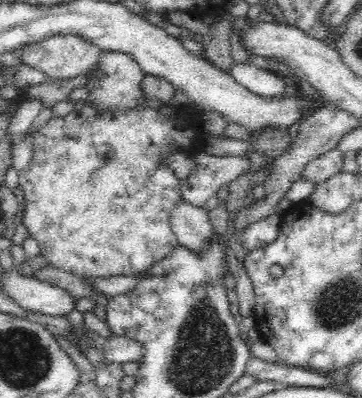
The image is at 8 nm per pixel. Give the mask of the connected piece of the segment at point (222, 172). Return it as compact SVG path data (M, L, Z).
M200 150L196 152L193 159L196 168L186 180L181 181L181 191L182 200L195 208L205 208L207 201L217 194L221 186L227 185L228 182L238 178L240 175L251 172L252 161L247 156L214 156Z

